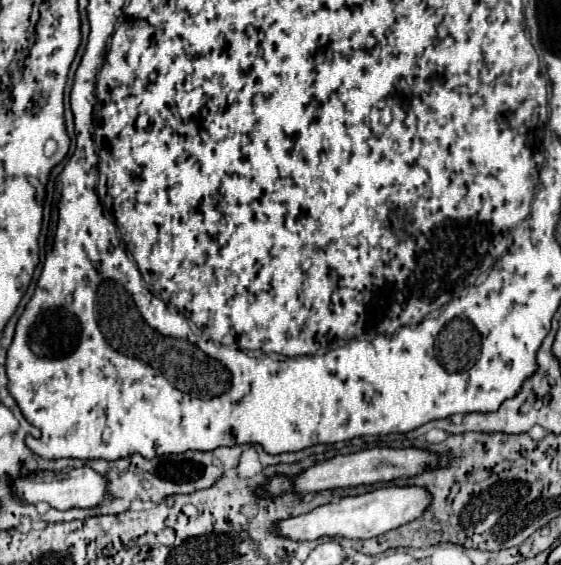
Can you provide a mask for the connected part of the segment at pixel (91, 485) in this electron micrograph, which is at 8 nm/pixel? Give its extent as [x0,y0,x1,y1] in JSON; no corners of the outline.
[16,468,108,510]

